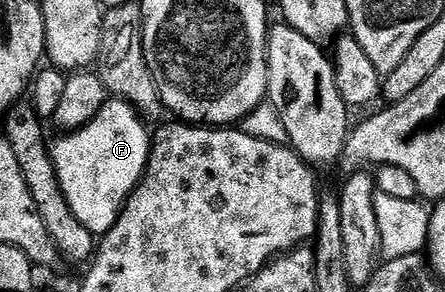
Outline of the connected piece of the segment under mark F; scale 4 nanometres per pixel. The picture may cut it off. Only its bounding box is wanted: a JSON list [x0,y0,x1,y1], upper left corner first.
[52,98,152,238]

